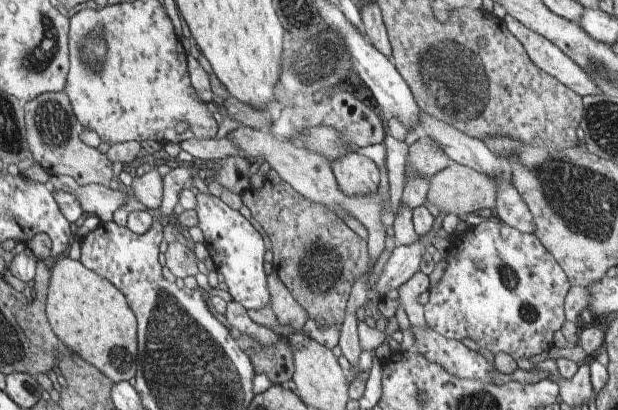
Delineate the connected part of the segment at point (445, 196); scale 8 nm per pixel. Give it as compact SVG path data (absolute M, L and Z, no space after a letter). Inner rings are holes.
M452 162L447 168L437 172L429 179L429 190L422 201L423 204L434 205L439 212L448 215L462 216L479 212L483 208L492 210L496 208L496 199L499 195L499 185L495 178L471 168ZM426 201L429 201L426 203Z

